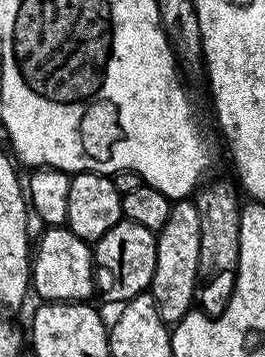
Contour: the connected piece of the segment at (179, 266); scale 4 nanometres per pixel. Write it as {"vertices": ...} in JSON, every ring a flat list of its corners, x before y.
{"vertices":[[191,198,173,202,170,217,166,217,166,225,162,225,156,237,156,268,150,288,164,323,175,325,180,322,182,316,193,310,199,252,200,218,195,202]]}

